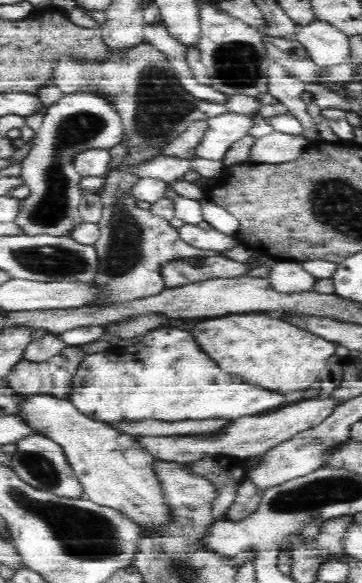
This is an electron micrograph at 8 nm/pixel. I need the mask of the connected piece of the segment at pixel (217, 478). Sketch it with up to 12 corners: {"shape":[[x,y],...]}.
{"shape":[[222,453],[181,464],[212,486],[212,514],[226,520],[248,477],[248,458]]}

